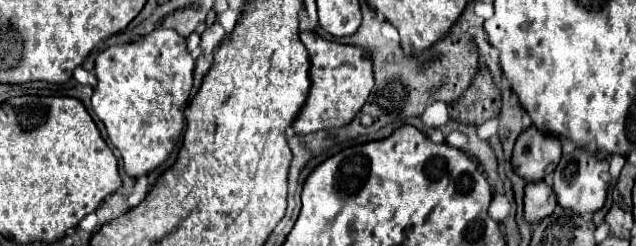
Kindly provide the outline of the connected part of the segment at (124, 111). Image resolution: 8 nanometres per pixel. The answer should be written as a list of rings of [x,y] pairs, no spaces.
[[[155,29],[143,39],[125,45],[111,45],[95,59],[97,85],[91,97],[93,113],[103,121],[109,141],[121,151],[123,169],[129,177],[141,177],[159,167],[175,149],[185,129],[185,105],[193,87],[193,57],[187,51],[185,39],[173,29]]]

